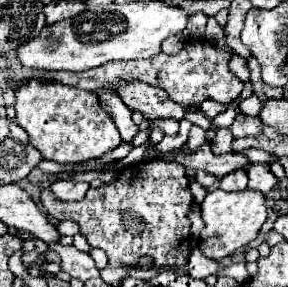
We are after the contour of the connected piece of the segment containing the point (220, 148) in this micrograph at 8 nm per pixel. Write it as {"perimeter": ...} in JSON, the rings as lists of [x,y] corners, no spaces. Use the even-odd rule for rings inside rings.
{"perimeter":[[[221,127],[221,129],[217,129],[215,145],[211,147],[211,151],[213,151],[215,155],[231,153],[231,141],[233,141],[233,137],[231,137],[231,131],[229,131],[229,129],[225,129],[225,127]]]}

